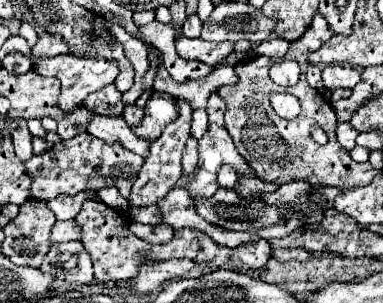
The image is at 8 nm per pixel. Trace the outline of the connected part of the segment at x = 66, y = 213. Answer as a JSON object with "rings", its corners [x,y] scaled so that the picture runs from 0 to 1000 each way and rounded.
{"rings":[[[222,630],[222,637],[206,637],[196,650],[180,650],[180,644],[159,644],[159,650],[144,650],[128,670],[128,690],[144,703],[149,723],[196,723],[201,703],[211,696],[211,677],[217,663],[227,657],[248,657],[253,637],[248,630]]]}

